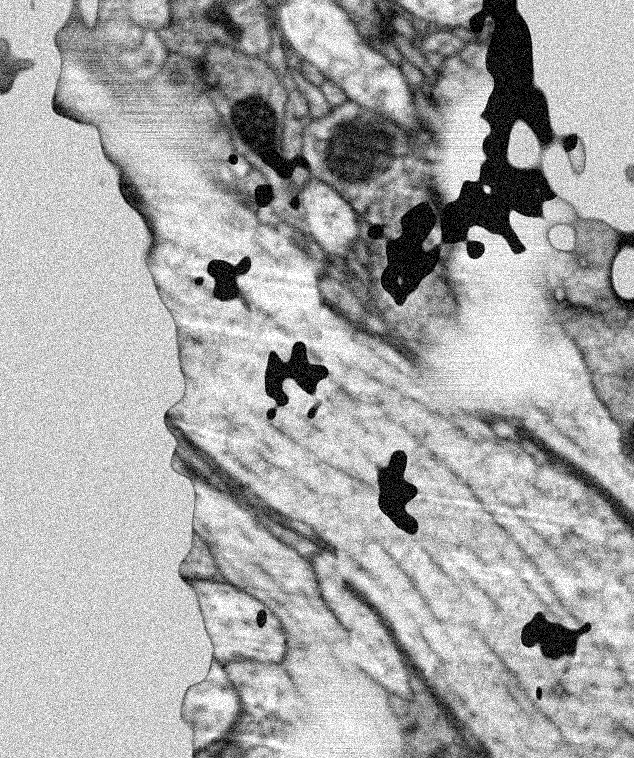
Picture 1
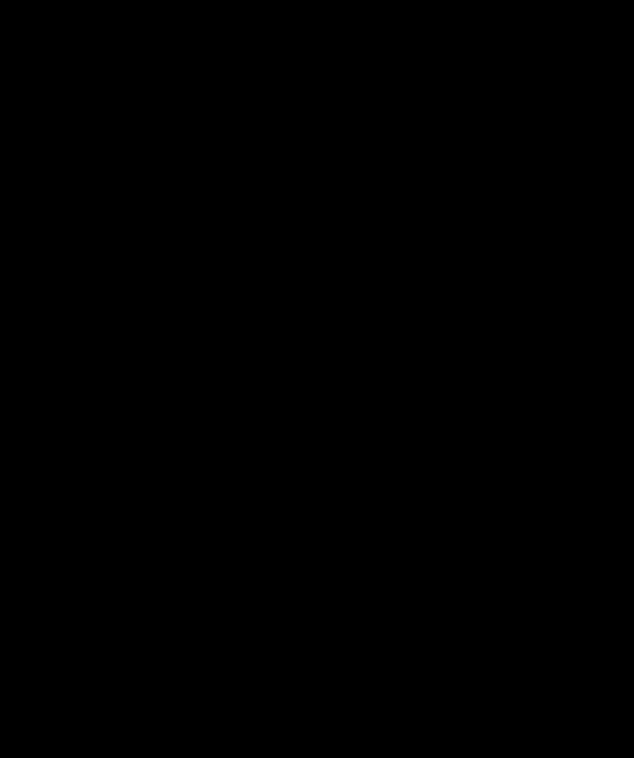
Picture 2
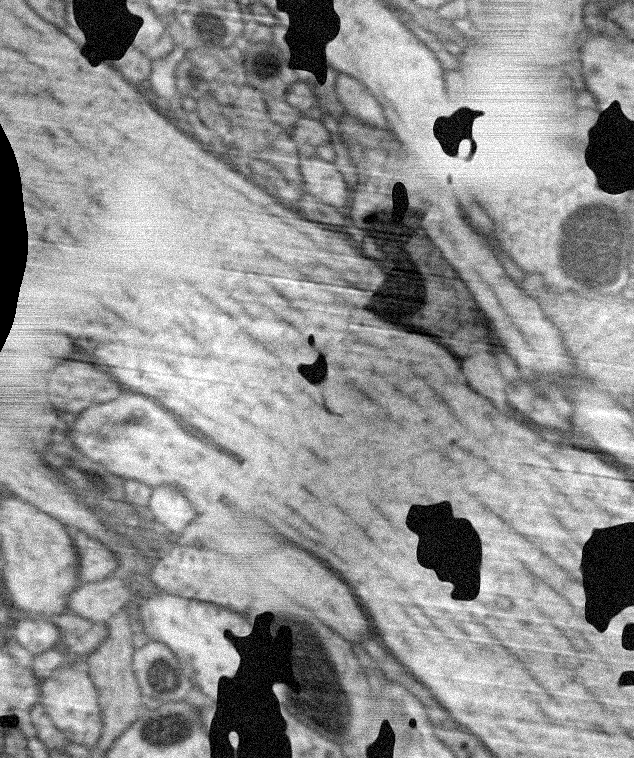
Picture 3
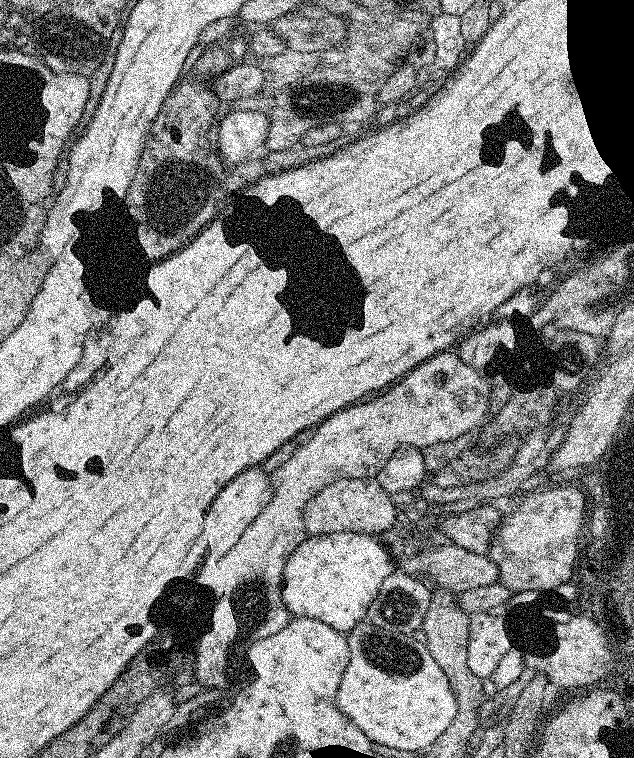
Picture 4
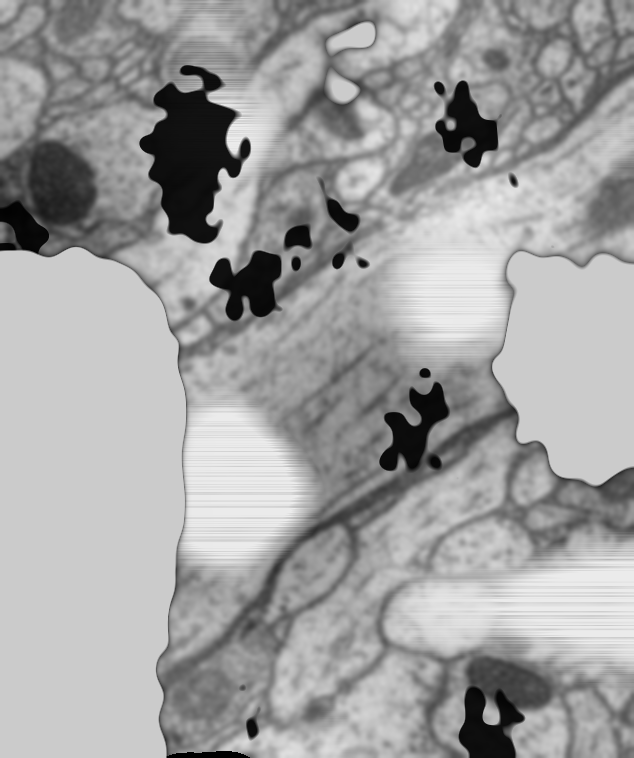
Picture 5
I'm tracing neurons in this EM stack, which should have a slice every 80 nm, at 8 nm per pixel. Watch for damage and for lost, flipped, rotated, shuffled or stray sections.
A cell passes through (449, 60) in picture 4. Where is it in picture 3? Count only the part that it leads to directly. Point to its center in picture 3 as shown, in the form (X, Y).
(163, 70)

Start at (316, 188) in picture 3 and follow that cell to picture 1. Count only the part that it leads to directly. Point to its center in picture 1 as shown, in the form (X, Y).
(335, 228)

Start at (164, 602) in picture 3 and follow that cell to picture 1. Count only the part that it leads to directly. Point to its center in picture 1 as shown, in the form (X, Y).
(225, 621)

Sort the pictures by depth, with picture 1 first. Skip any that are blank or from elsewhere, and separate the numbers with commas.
1, 5, 4, 3

